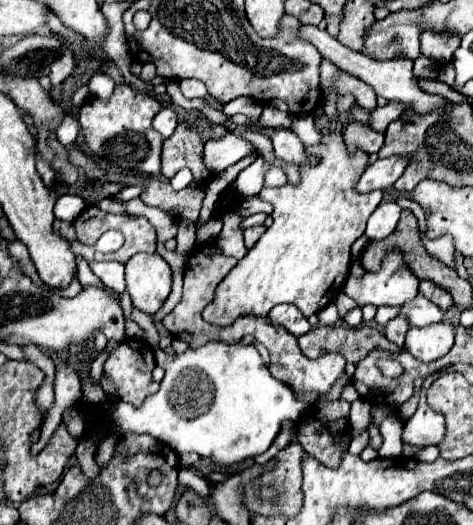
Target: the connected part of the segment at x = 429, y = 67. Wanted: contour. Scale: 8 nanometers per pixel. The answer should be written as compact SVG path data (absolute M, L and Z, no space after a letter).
M420 56L413 62L413 74L417 78L436 79L438 66L434 60Z

